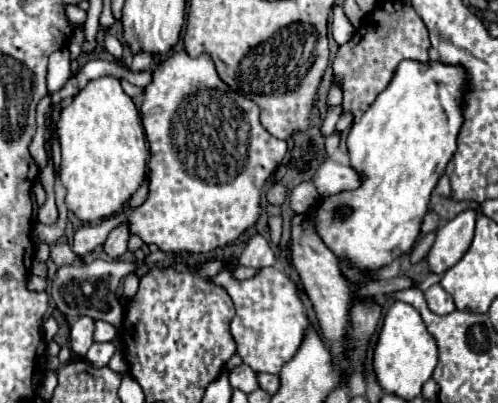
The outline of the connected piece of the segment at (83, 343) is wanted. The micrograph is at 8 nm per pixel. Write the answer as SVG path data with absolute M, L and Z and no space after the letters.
M88 316L78 318L76 324L72 324L72 350L84 356L94 342L92 336L94 336L94 320Z

